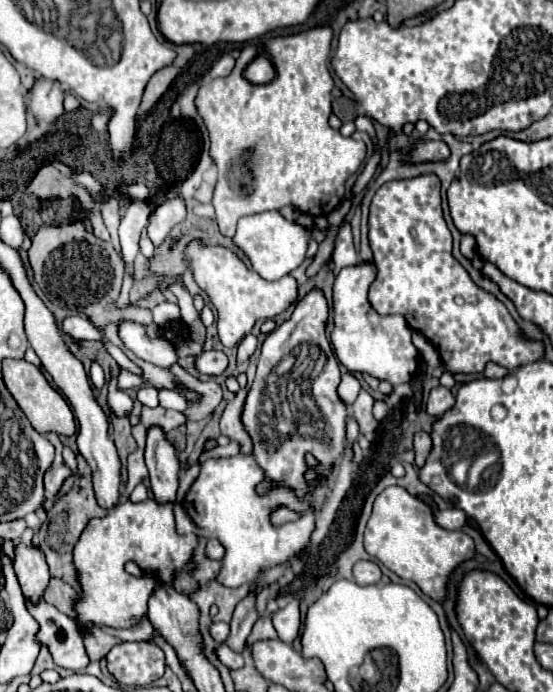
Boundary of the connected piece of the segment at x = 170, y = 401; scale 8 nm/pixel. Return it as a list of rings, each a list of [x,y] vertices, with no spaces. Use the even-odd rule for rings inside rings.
[[[167,389],[159,391],[159,403],[161,403],[163,409],[179,409],[179,411],[183,411],[185,405],[187,405],[185,399],[183,399],[179,393],[167,391]]]

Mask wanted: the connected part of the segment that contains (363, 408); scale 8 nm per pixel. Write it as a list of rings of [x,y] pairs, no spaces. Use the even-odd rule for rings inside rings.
[[[361,391],[357,401],[353,403],[353,415],[359,421],[361,433],[369,439],[373,440],[375,437],[375,429],[377,429],[379,422],[373,419],[373,397],[367,391]]]

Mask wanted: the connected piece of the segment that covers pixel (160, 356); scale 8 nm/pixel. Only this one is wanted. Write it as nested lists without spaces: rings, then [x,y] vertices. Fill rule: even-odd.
[[[123,321],[119,325],[119,337],[127,349],[131,349],[137,357],[159,365],[171,367],[177,361],[175,347],[169,345],[165,339],[153,339],[147,335],[147,329],[135,321]]]

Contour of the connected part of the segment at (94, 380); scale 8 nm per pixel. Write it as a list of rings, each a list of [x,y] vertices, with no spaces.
[[[95,360],[90,369],[89,379],[91,380],[91,384],[97,389],[101,389],[106,383],[105,374]]]

